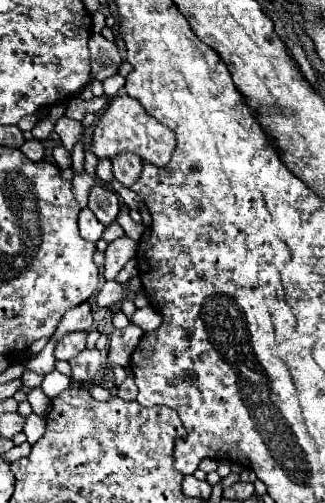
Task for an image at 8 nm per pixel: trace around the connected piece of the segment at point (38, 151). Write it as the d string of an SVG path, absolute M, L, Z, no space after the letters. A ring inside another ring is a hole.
M38 139L26 141L20 151L22 151L28 159L32 159L32 161L41 161L44 157L44 146Z

